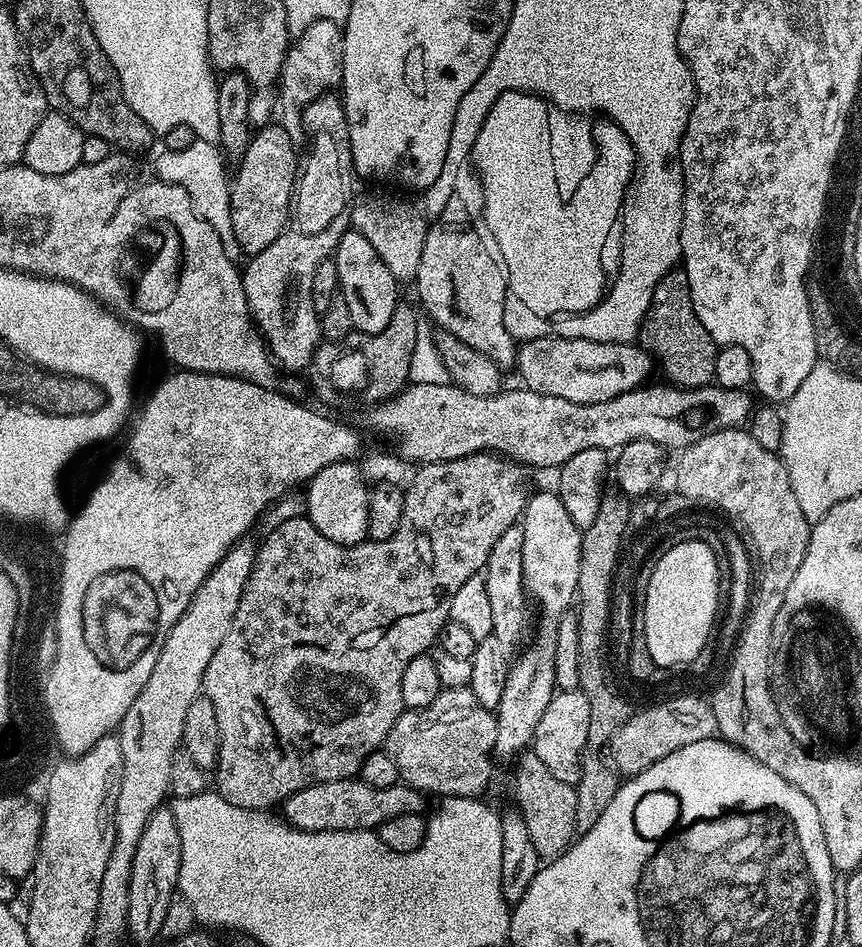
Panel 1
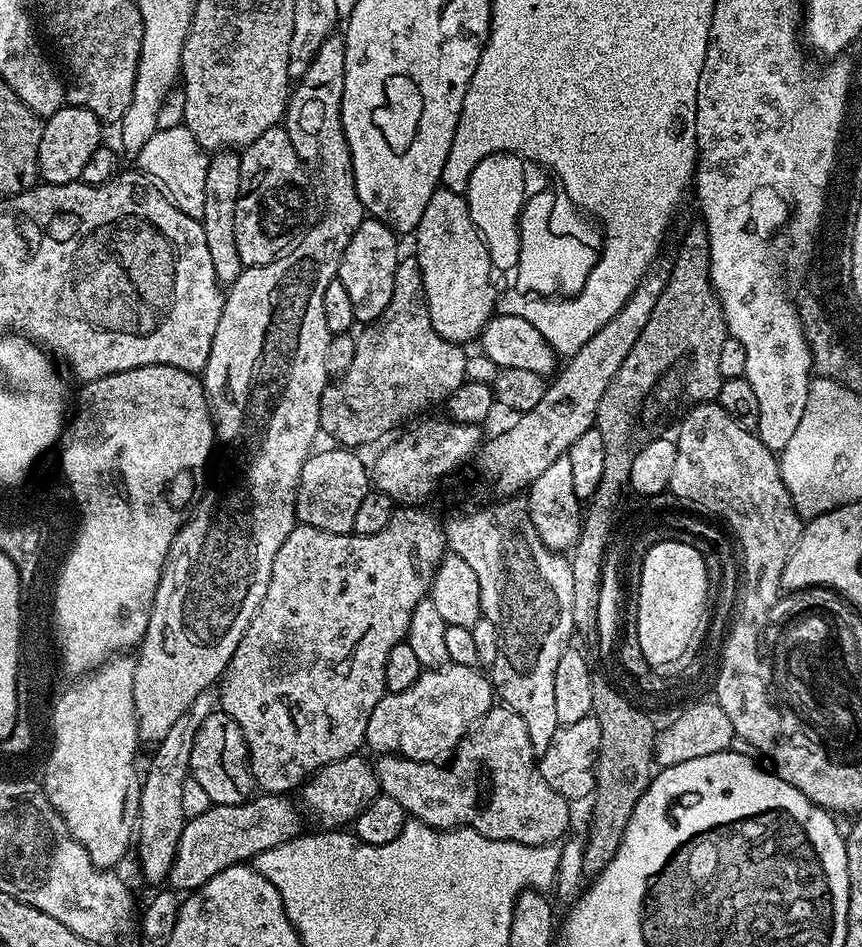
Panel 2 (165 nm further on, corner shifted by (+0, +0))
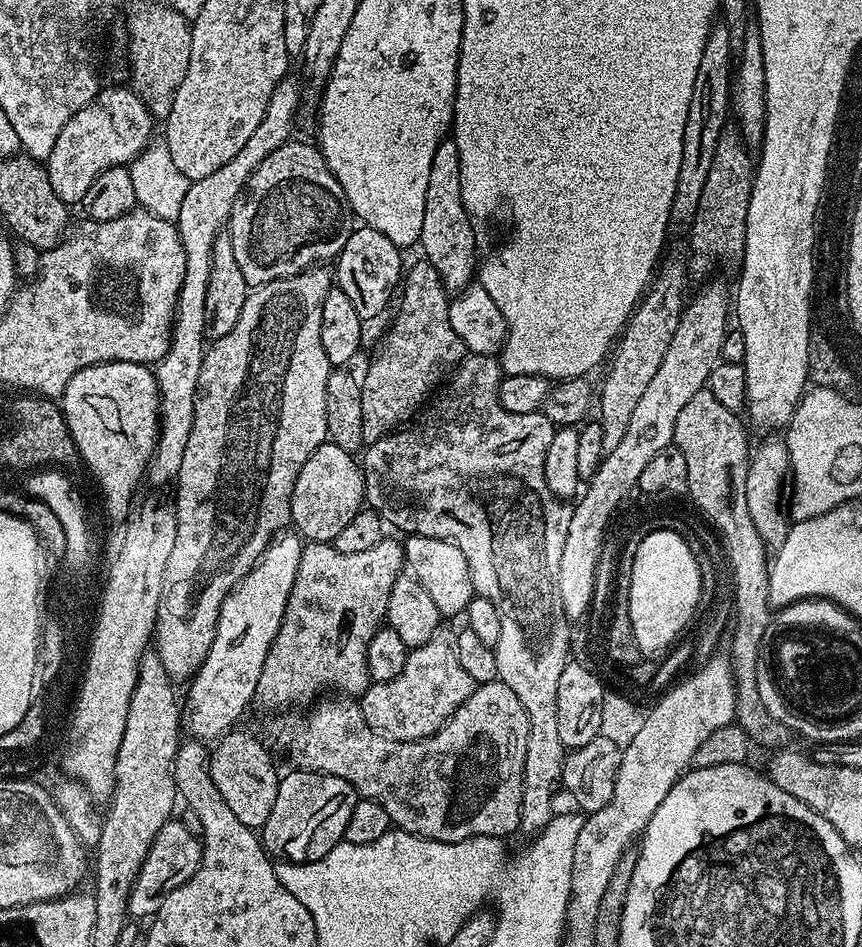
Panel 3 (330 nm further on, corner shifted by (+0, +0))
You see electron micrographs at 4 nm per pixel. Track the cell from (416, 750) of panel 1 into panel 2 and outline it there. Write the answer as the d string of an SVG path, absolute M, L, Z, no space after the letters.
M451 662L444 668L421 671L418 682L410 690L388 692L380 699L378 706L374 706L366 724L364 744L372 747L376 754L399 754L407 760L439 761L443 757L440 755L451 753L468 735L468 729L494 706L491 679L480 671L479 667L458 666Z

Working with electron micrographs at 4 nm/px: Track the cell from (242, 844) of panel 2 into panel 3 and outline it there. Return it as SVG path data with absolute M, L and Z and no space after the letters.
M173 818L158 830L156 840L150 846L146 858L142 862L142 870L132 887L130 902L128 903L129 917L145 916L151 918L156 911L166 902L166 894L178 890L182 882L186 882L198 870L202 858L201 841L194 834L190 834L179 819Z

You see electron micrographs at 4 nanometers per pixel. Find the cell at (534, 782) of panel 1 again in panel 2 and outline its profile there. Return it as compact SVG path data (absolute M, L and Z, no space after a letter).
M493 706L468 729L468 735L456 745L450 759L449 764L444 764L431 760L407 760L399 754L381 755L374 764L381 793L395 798L409 817L421 820L431 828L473 828L488 840L518 842L526 846L554 844L569 835L568 823L572 820L572 812L568 809L571 808L570 801L558 794L546 778L542 778L538 753L530 742L530 730L526 730L526 722L522 722L514 710Z

